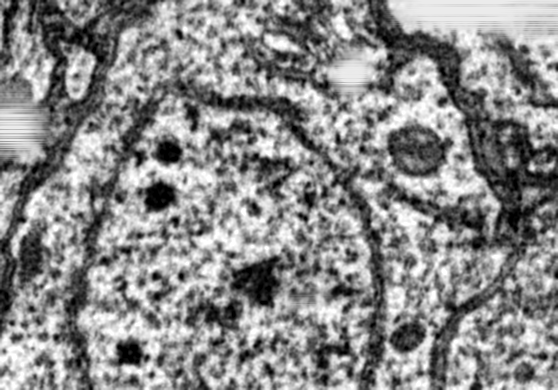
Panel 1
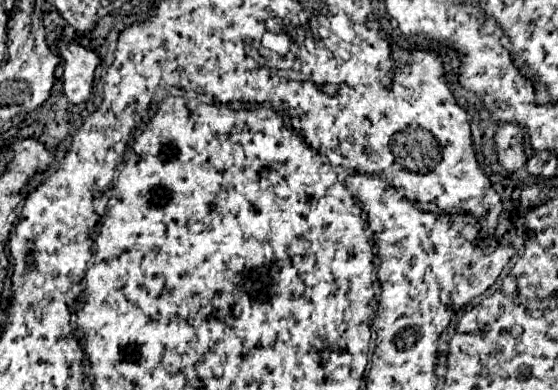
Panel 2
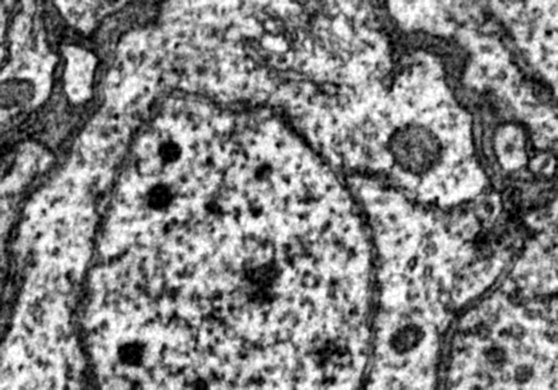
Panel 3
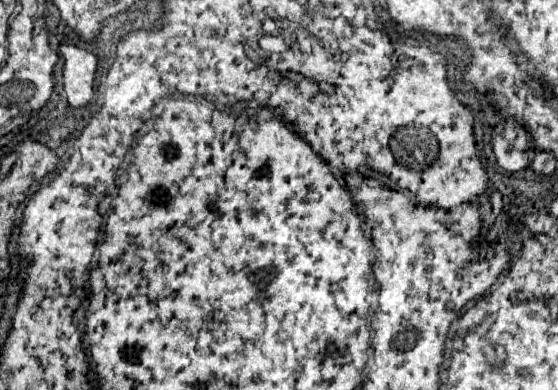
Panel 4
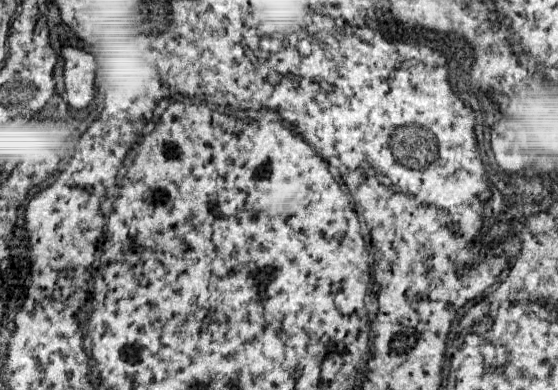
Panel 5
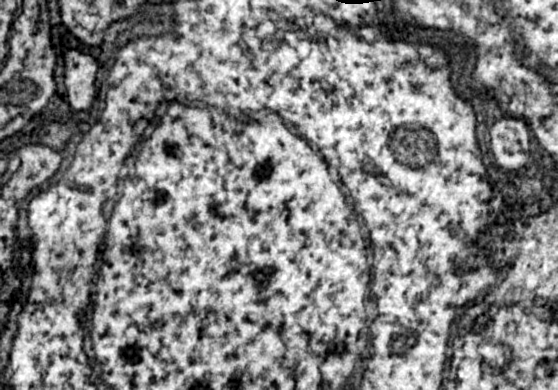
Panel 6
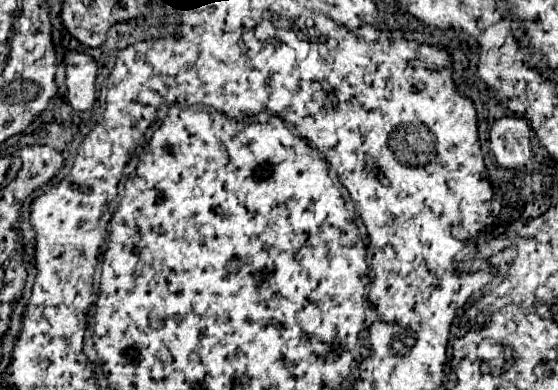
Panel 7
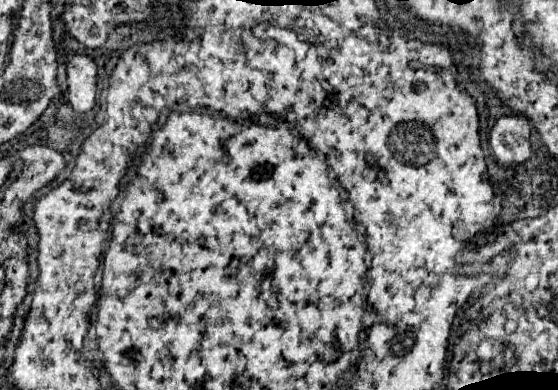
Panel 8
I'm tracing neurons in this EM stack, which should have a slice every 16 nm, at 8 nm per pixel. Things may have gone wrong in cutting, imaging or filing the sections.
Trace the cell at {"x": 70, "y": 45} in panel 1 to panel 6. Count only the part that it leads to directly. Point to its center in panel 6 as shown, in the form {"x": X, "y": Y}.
{"x": 81, "y": 70}

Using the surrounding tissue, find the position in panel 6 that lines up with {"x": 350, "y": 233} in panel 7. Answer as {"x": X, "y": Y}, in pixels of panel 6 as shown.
{"x": 350, "y": 233}

